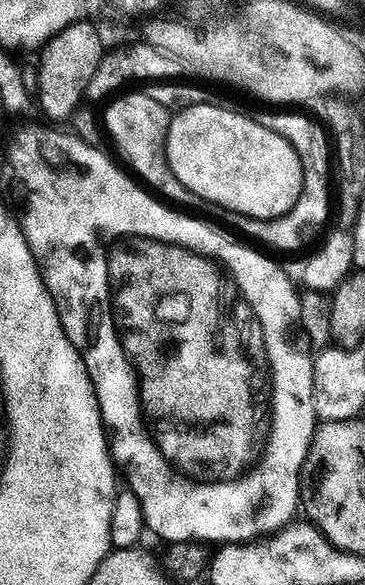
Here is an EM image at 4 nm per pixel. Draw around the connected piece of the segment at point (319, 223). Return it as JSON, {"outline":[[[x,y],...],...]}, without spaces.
{"outline":[[[272,107],[261,109],[264,110],[255,114],[256,121],[262,123],[262,127],[270,127],[270,131],[286,137],[290,147],[294,147],[302,163],[302,191],[294,207],[290,207],[290,211],[286,211],[280,217],[258,219],[241,213],[228,213],[226,219],[237,229],[235,230],[237,234],[245,233],[245,235],[240,235],[245,238],[253,237],[253,239],[248,238],[253,242],[261,241],[261,243],[256,242],[261,246],[269,245],[269,247],[264,246],[269,250],[300,249],[308,244],[311,246],[321,236],[322,230],[330,221],[330,213],[328,217],[328,157],[330,161],[334,153],[333,146],[330,144],[330,134],[319,120],[311,116],[308,118],[306,114],[300,113],[304,111],[277,111]]]}

